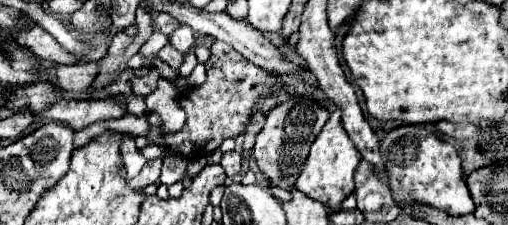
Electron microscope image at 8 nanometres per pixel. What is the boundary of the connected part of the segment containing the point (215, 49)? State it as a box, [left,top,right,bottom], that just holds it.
[147,43,281,159]

